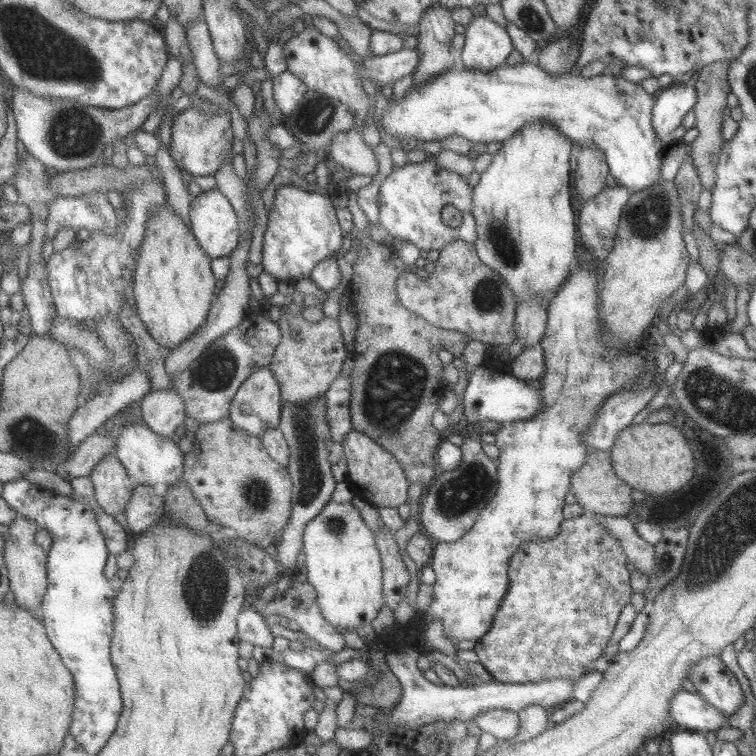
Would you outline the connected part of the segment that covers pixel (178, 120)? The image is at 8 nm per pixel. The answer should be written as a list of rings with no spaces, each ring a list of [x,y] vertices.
[[[208,102],[206,110],[187,108],[179,112],[170,128],[170,143],[168,152],[177,167],[185,170],[190,176],[209,176],[217,172],[221,162],[230,162],[233,158],[231,151],[231,127],[229,114],[224,113],[217,105]]]

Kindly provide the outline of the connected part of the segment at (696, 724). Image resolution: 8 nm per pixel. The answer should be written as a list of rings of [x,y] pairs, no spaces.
[[[681,689],[669,701],[669,720],[674,728],[684,727],[703,733],[719,730],[726,722],[721,712],[709,706],[697,693],[691,694]]]

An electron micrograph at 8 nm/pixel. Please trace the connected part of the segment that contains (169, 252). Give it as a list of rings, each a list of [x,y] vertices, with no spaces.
[[[158,206],[149,213],[131,282],[136,315],[163,350],[175,348],[205,322],[216,281],[210,260],[200,249],[191,228],[182,223],[170,206]]]

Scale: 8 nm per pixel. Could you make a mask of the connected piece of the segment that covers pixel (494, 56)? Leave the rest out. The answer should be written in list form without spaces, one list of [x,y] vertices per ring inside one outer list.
[[[472,15],[464,29],[463,47],[458,53],[460,66],[493,72],[505,65],[505,58],[514,49],[505,28],[499,27],[486,15]]]

